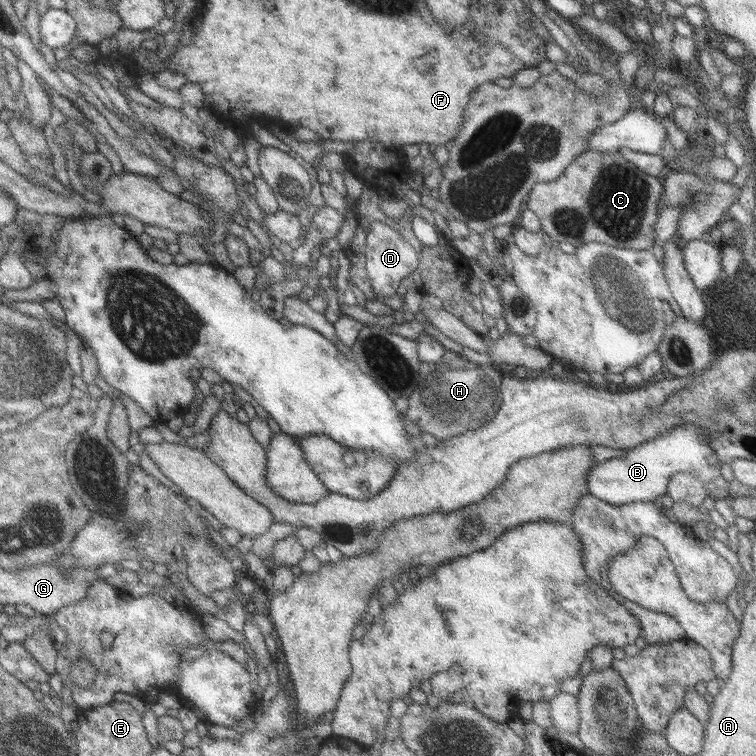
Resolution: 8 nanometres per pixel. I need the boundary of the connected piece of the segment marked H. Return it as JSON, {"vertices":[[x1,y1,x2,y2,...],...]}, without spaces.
{"vertices":[[446,351,434,363,420,363,418,368,419,388,409,393,405,418,415,424,420,432,427,432,437,440,475,430,490,418,502,402,500,381,502,375,498,368,489,365,476,365,465,359,462,353]]}

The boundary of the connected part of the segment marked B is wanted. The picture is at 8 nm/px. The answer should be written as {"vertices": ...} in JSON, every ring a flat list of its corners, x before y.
{"vertices":[[681,424,669,429,635,448,625,450,619,457,591,465,585,475,587,494,610,504,621,506,636,502,653,502,657,496,665,499,669,477,675,473,685,472,699,479,707,491,707,496,724,499,728,496,729,484,719,472,721,462,713,454,705,436,691,424]]}

